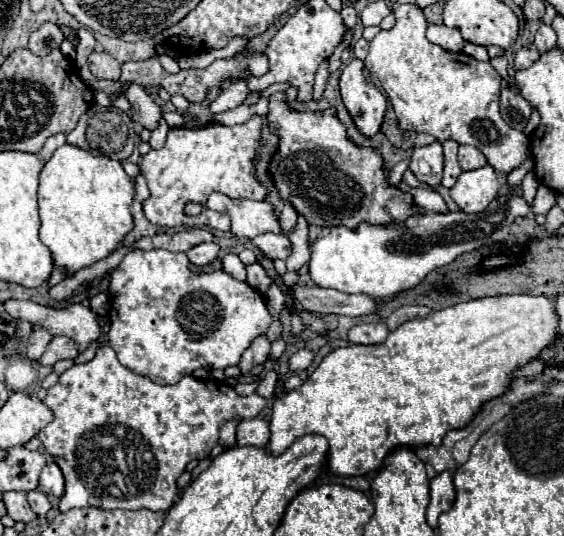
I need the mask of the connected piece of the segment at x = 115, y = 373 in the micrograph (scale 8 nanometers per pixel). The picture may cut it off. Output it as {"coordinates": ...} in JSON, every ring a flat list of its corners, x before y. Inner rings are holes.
{"coordinates":[[102,344,90,362,74,364,58,378,58,384,48,390,44,404,54,412,54,422,42,428,38,438,46,454,54,458,66,478,66,492,60,500,62,512,86,506,104,510,148,508,152,512,166,512,174,504,178,494,176,478,186,470,186,464,210,454,218,444,218,434,224,422,232,418,256,418,266,406,266,398,258,394,238,396,232,386,212,378,198,380,194,376,184,376,178,384,160,386,122,366,110,344]]}

